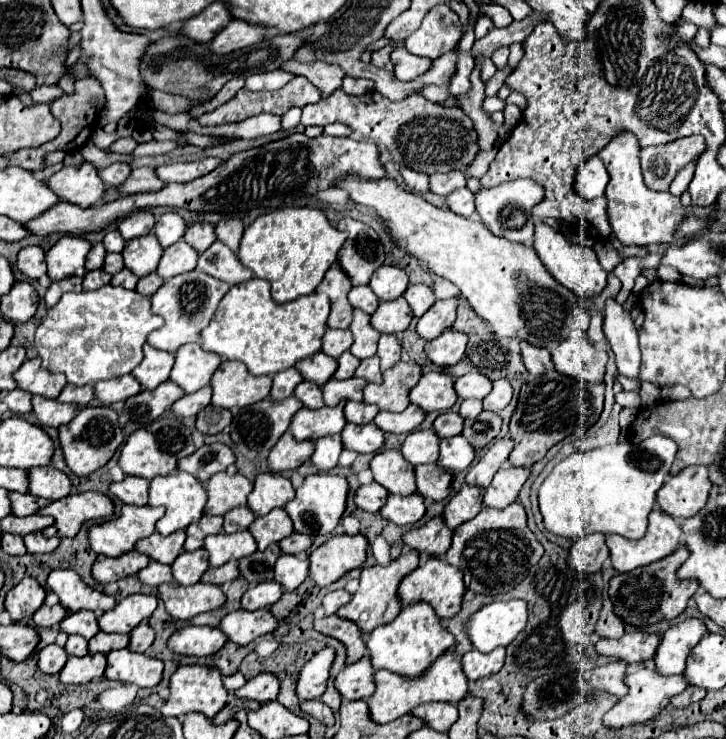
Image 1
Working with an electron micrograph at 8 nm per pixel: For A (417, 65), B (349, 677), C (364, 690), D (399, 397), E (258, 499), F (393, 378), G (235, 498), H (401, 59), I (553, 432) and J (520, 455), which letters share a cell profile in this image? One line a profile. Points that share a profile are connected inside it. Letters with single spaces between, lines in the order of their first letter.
A H
B C
D F
E
G
I J

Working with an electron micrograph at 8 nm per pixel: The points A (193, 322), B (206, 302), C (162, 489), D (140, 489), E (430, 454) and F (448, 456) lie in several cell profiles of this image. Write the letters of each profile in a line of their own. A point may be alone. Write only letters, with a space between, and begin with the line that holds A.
A B
C
D
E
F

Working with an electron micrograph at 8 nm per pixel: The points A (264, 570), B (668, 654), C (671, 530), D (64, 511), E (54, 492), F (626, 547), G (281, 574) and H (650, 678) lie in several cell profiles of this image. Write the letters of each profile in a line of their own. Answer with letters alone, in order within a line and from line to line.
A
B
C F
D
E
G
H

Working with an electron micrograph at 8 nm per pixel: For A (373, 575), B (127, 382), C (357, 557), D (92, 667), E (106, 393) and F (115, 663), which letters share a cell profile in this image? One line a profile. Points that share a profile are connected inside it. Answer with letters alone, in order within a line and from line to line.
A
B E
C
D
F

